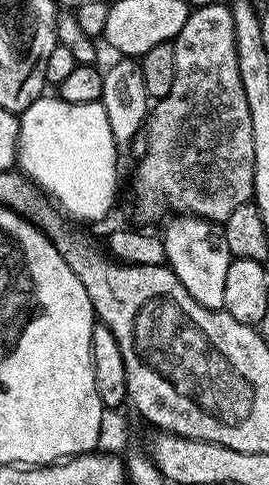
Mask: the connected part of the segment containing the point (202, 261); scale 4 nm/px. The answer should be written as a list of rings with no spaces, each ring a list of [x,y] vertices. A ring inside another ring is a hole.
[[[176,214],[171,219],[172,221],[165,226],[164,232],[162,231],[167,267],[172,269],[172,273],[178,278],[178,282],[182,282],[182,286],[186,286],[186,290],[190,290],[190,298],[194,298],[194,302],[198,302],[207,308],[223,309],[226,272],[230,269],[230,264],[234,259],[230,254],[230,246],[226,246],[223,231],[213,221],[203,220],[201,216]]]

